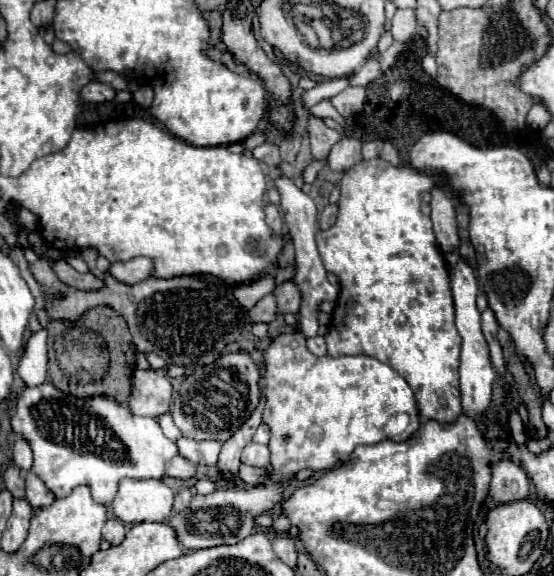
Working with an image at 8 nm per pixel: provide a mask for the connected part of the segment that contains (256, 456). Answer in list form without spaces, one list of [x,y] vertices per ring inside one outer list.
[[[250,443],[250,445],[246,445],[246,447],[244,447],[240,461],[242,461],[242,463],[246,463],[246,465],[266,467],[266,465],[268,465],[268,457],[270,457],[270,451],[268,451],[268,447],[266,447],[266,445]]]

